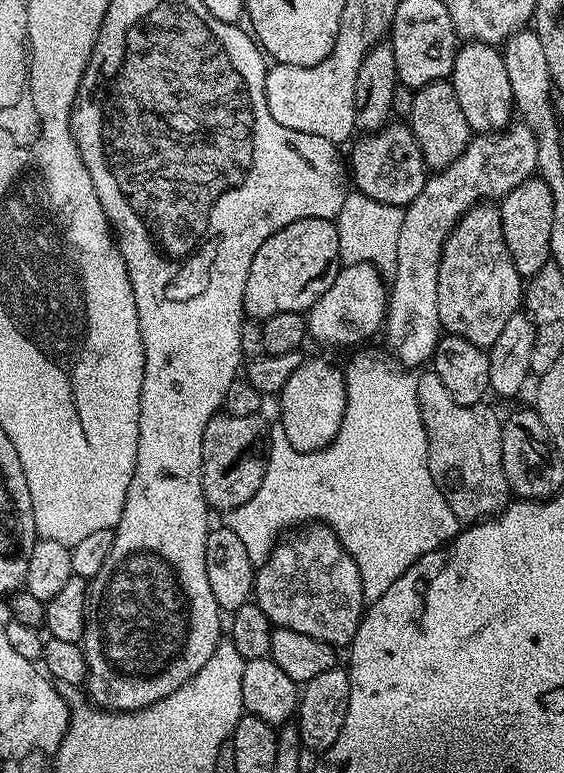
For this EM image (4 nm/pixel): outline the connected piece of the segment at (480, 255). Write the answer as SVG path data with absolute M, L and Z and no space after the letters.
M481 202L456 223L444 243L438 270L438 318L449 336L461 336L482 349L498 342L498 334L522 308L522 277L510 258L502 234L499 209Z

